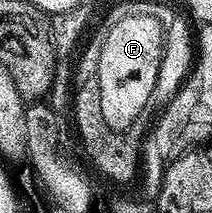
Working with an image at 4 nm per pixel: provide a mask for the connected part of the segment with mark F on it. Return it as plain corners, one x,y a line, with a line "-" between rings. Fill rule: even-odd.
127,21
121,23
118,31
113,31
112,37
105,35
103,53
99,56
99,101
103,105
103,121
113,131
128,132
128,127
145,111
148,103
154,102
153,90
159,77
161,53
165,50
165,33
159,33
151,21

